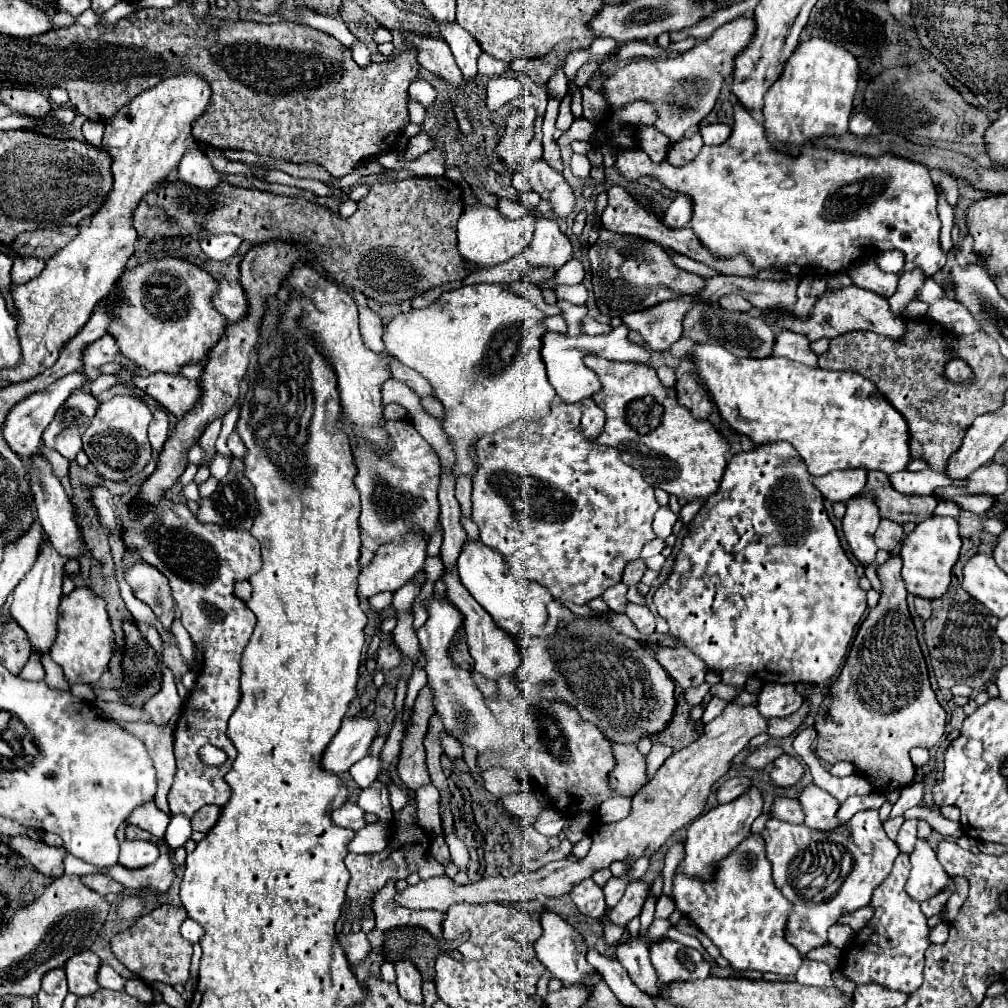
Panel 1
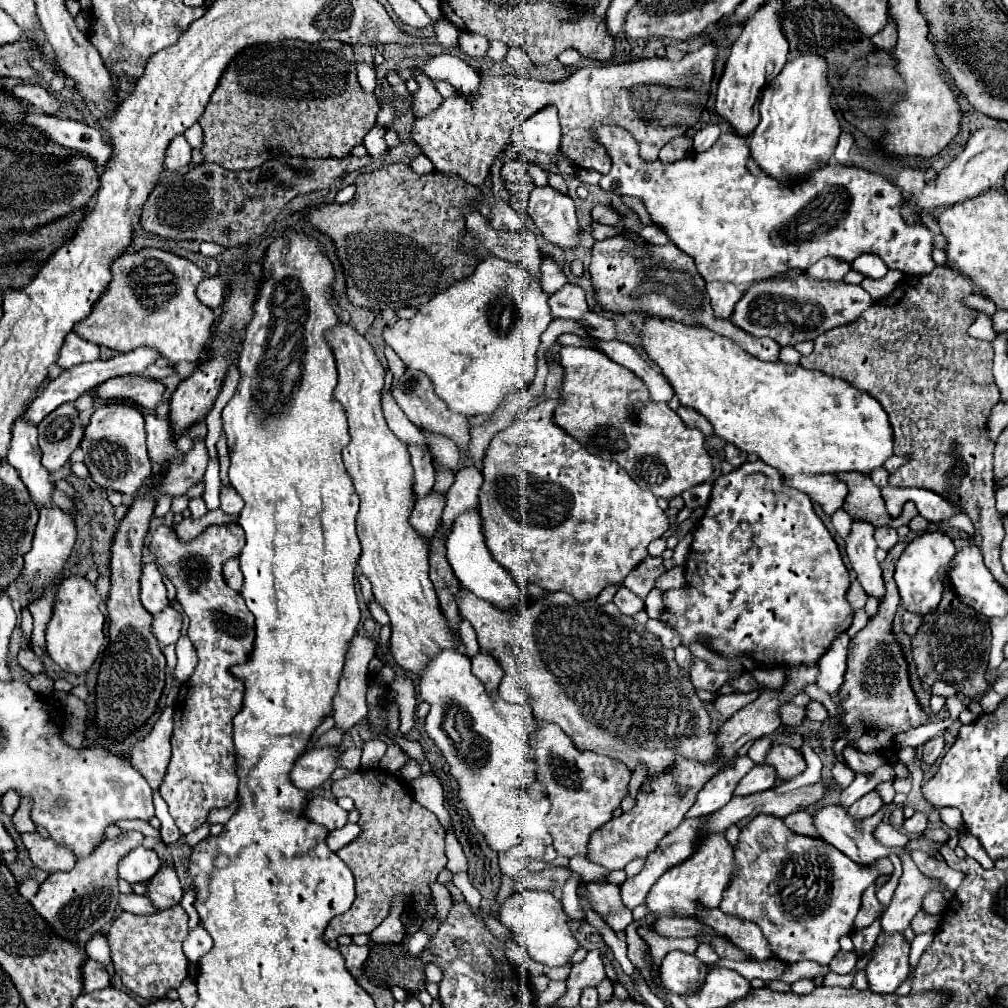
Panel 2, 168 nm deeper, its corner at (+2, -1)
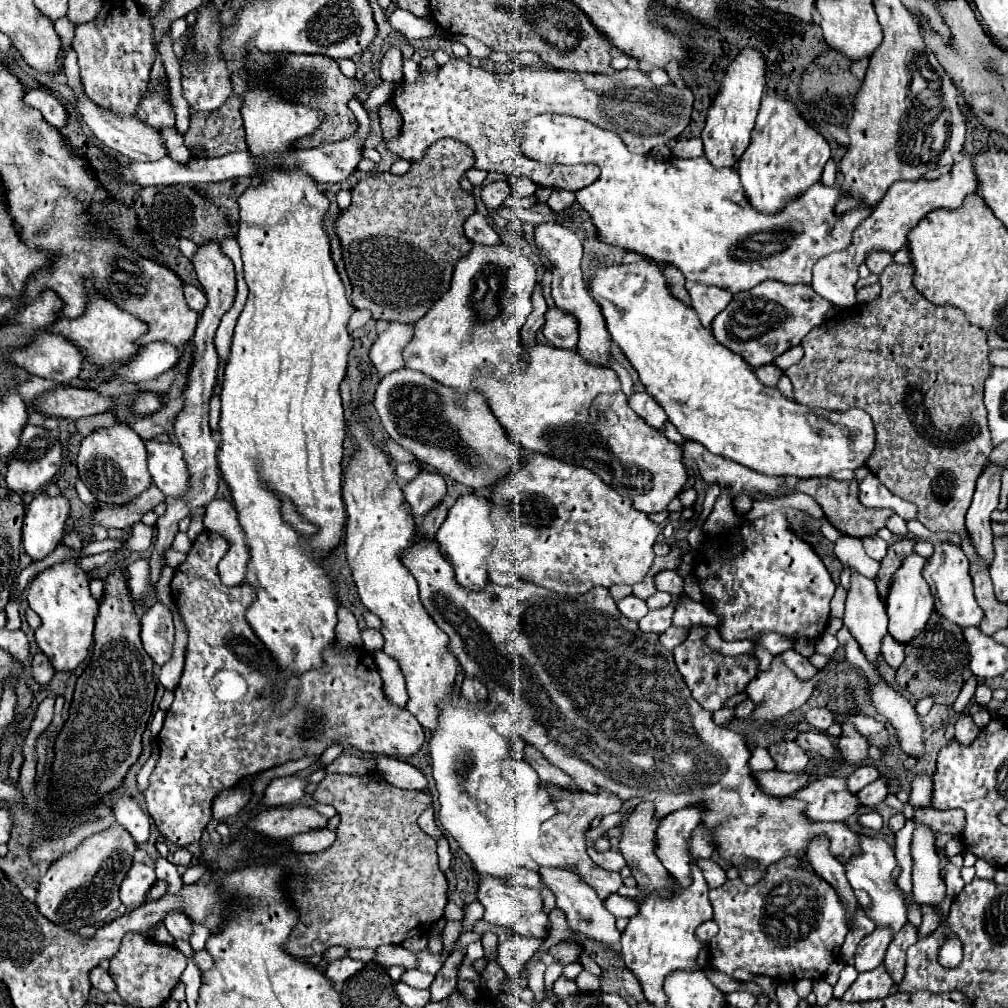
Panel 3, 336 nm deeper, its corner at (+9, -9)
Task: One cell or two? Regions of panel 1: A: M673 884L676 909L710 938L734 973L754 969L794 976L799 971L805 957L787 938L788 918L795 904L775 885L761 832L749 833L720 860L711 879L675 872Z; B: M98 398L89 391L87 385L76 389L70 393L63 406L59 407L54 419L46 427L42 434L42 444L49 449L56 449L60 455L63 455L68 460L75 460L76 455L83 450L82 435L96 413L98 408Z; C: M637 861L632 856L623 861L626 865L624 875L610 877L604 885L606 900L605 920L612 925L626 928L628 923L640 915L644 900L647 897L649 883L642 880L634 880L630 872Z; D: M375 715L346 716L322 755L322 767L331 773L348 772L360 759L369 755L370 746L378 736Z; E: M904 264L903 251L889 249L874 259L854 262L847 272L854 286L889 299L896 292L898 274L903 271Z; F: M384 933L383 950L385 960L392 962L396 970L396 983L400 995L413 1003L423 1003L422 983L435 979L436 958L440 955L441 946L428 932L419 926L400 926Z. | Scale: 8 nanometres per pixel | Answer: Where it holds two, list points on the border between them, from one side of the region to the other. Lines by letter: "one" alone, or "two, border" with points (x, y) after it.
A: one
B: one
C: two, border (634, 880), (626, 888), (622, 896), (612, 906), (607, 908)
D: one
E: two, border (874, 259), (883, 270), (897, 274)
F: two, border (393, 963), (396, 960), (408, 958), (415, 964), (423, 980)

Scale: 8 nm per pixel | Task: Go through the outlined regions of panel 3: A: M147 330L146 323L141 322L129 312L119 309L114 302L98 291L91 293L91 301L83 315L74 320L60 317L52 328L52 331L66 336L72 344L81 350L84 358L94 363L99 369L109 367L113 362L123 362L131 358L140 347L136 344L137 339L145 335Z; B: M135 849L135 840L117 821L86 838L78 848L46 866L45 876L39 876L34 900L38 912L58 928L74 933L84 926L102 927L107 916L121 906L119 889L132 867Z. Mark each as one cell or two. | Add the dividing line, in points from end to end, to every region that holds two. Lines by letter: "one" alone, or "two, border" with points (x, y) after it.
A: one
B: one

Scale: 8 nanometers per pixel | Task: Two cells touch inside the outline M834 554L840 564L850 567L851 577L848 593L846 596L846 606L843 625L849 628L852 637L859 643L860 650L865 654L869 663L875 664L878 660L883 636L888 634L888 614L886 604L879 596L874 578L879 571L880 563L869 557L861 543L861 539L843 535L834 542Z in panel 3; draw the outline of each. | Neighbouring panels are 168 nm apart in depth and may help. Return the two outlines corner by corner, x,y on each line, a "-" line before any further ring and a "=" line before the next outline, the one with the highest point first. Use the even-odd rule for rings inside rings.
843,535
834,542
834,554
842,566
855,569
867,579
876,578
880,563
865,553
861,539
=
851,569
850,585
846,596
846,606
843,625
849,628
852,637
859,643
860,650
865,654
869,663
878,660
883,636
888,634
888,614
886,604
879,596
874,579
867,579
855,569

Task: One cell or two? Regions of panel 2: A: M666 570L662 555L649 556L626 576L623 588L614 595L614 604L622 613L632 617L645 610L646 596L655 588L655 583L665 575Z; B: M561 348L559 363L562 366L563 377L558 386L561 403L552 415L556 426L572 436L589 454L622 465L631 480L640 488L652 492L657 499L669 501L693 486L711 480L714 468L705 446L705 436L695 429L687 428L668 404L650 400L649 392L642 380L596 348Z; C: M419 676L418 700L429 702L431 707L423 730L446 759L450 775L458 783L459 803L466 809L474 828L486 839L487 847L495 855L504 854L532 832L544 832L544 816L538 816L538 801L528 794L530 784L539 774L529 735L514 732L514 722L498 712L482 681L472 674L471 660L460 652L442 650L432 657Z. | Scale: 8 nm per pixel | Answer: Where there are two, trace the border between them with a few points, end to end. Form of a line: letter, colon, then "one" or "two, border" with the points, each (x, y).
A: two, border (623, 587), (627, 587), (644, 598)
B: one
C: one

